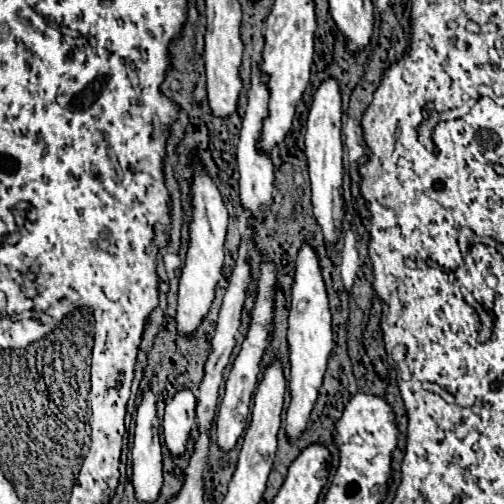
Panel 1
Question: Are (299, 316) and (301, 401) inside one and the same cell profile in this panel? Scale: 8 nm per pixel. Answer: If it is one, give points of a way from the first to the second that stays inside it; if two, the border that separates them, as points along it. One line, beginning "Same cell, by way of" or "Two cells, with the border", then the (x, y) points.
Same cell, by way of (306, 340), (298, 392)

